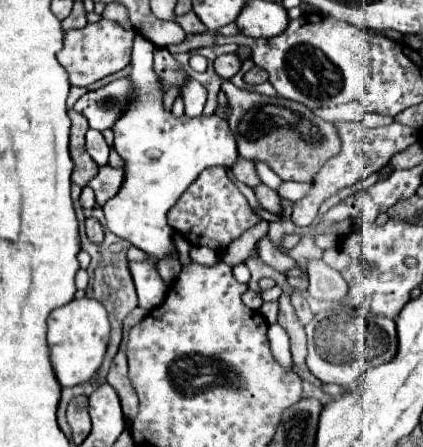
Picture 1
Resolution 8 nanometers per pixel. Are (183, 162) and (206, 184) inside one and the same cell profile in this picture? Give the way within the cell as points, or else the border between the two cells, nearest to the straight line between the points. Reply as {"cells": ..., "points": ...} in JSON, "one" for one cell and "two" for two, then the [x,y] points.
{"cells":"two","points":[[175,232],[167,221],[167,213],[179,200],[179,197],[191,186],[193,181],[198,179],[198,176],[205,169],[214,166],[229,169]]}

